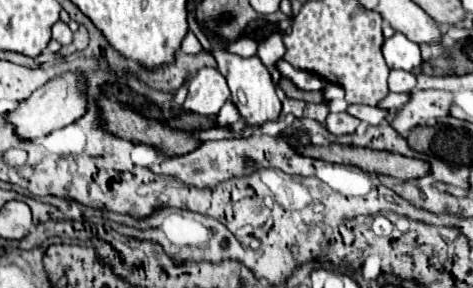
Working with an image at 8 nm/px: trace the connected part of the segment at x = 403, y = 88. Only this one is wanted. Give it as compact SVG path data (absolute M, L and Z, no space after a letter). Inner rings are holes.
M390 70L388 86L391 93L411 93L415 89L415 73L403 70Z

